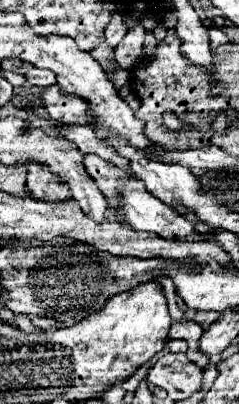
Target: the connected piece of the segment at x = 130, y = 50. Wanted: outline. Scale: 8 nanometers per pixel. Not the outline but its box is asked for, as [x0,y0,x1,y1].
[116,24,146,70]

